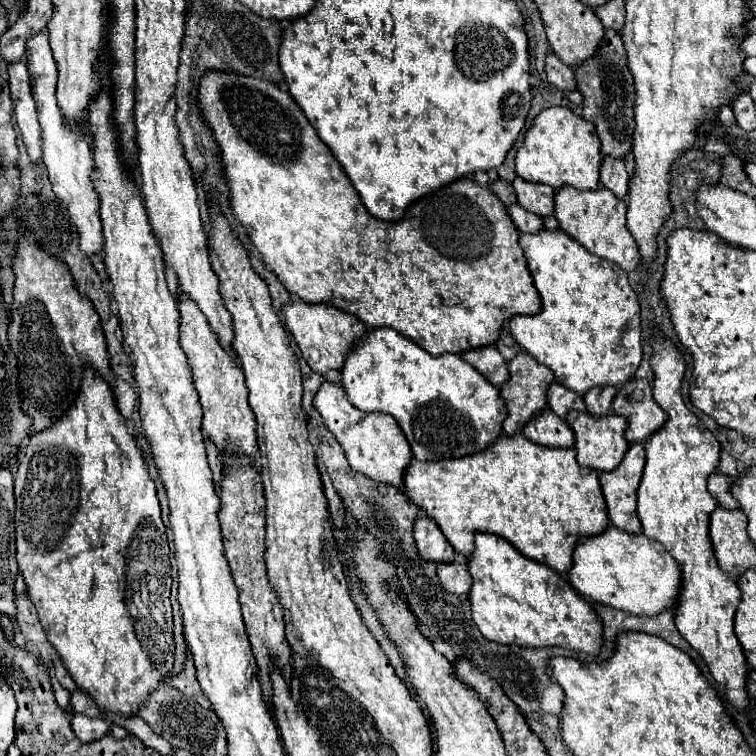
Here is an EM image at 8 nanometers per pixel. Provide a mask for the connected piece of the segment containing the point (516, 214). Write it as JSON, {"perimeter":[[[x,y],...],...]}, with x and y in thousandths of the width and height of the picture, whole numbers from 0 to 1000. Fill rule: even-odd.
{"perimeter":[[[675,271],[672,282],[675,282],[675,287],[683,295],[683,300],[685,300],[688,308],[712,308],[712,306],[720,303],[717,287],[706,284],[706,282],[696,279],[696,276],[690,276],[688,271]]]}

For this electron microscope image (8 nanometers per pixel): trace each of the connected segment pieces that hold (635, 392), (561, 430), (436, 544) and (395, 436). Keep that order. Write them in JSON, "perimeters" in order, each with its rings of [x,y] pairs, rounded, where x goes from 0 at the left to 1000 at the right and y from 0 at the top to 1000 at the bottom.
{"perimeters":[[[[833,501],[817,515],[810,541],[815,549],[831,554],[828,581],[833,586],[849,586],[865,570],[870,570],[884,549],[862,525],[862,509],[854,501]]],[[[720,541],[712,552],[706,552],[693,567],[690,575],[720,591],[757,591],[759,573],[746,554],[741,554],[728,541]]],[[[556,679],[556,684],[548,692],[548,713],[550,713],[556,737],[563,742],[598,745],[603,737],[598,721],[590,716],[590,710],[582,702],[582,697],[577,694],[577,689],[561,679]]],[[[434,504],[423,512],[423,517],[415,528],[415,536],[426,546],[431,565],[442,573],[442,578],[458,597],[458,607],[463,610],[463,618],[468,623],[481,626],[484,631],[489,631],[495,636],[521,642],[529,649],[534,647],[534,626],[545,610],[545,597],[542,597],[542,589],[540,589],[532,567],[526,567],[526,560],[521,557],[521,552],[516,552],[511,546],[481,546],[476,541],[468,541],[468,536],[463,536],[455,515],[450,509],[434,507]]]]}

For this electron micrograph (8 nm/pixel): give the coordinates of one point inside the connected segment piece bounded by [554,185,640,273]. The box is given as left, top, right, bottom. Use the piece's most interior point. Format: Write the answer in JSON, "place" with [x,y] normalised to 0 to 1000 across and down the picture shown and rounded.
{"place":[780,287]}

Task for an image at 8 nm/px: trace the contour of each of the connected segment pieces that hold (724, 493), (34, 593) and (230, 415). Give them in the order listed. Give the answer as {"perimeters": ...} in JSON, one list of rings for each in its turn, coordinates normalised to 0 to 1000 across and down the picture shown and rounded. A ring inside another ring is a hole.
{"perimeters":[[[[942,626],[939,634],[937,634],[937,649],[942,657],[950,660],[950,665],[960,673],[974,673],[976,671],[976,663],[971,660],[971,655],[966,652],[971,642],[971,634],[963,631],[963,628],[955,628],[955,626]]],[[[114,483],[114,493],[108,499],[108,515],[103,525],[98,528],[98,536],[87,544],[87,552],[82,557],[66,562],[66,567],[58,567],[56,573],[40,575],[40,586],[32,591],[26,610],[24,610],[24,626],[19,631],[19,647],[21,647],[21,739],[26,747],[26,755],[32,758],[32,769],[37,776],[37,790],[50,806],[50,816],[61,832],[63,848],[71,853],[77,866],[82,869],[85,882],[95,893],[95,898],[103,903],[103,909],[127,925],[130,933],[140,943],[156,943],[161,948],[172,948],[183,940],[183,933],[188,933],[198,914],[209,909],[217,893],[225,893],[230,880],[230,843],[228,843],[228,800],[225,800],[225,774],[228,774],[228,758],[225,758],[225,737],[222,737],[222,713],[220,713],[220,697],[212,687],[212,665],[206,657],[206,642],[196,626],[196,615],[190,607],[188,594],[183,591],[177,575],[167,565],[167,554],[156,546],[153,525],[148,512],[132,499],[132,493],[124,493],[119,483]]],[[[235,382],[235,411],[238,411],[238,459],[249,470],[254,496],[257,496],[257,509],[265,525],[265,536],[270,544],[267,552],[267,567],[278,575],[278,581],[288,589],[291,597],[320,597],[323,602],[328,599],[331,604],[339,602],[341,586],[339,586],[339,552],[328,536],[328,515],[323,507],[323,493],[320,485],[312,480],[310,472],[304,472],[280,433],[275,430],[270,414],[262,409],[251,393],[241,382]]]]}

